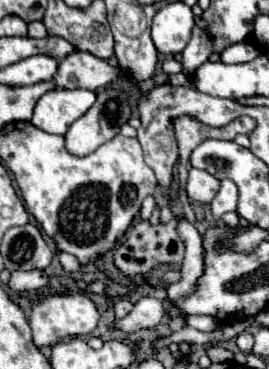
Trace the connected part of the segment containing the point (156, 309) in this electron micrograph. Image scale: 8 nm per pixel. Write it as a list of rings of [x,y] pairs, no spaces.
[[[142,297],[134,309],[122,317],[122,319],[116,319],[112,323],[114,329],[120,329],[124,333],[134,333],[134,331],[140,331],[140,329],[152,329],[160,323],[164,315],[164,305],[162,301],[154,299],[154,297]]]

